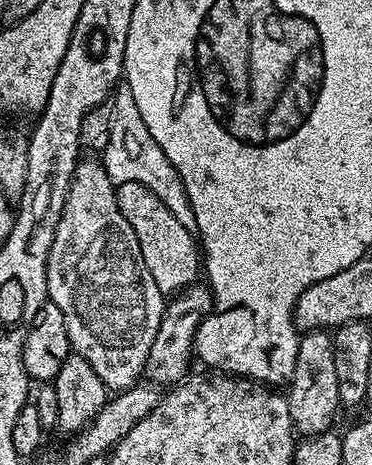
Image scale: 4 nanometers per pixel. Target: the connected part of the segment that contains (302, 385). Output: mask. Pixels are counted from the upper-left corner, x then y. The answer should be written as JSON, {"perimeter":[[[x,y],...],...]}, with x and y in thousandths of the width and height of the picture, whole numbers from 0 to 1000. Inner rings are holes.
{"perimeter":[[[879,708],[833,710],[806,718],[801,774],[790,774],[790,800],[769,830],[780,895],[785,897],[785,912],[798,935],[876,933],[895,923],[892,897],[901,895],[903,880],[917,880],[919,873],[914,862],[914,819],[909,817],[909,800],[898,785],[901,763],[903,751],[892,746],[892,718]]]}

